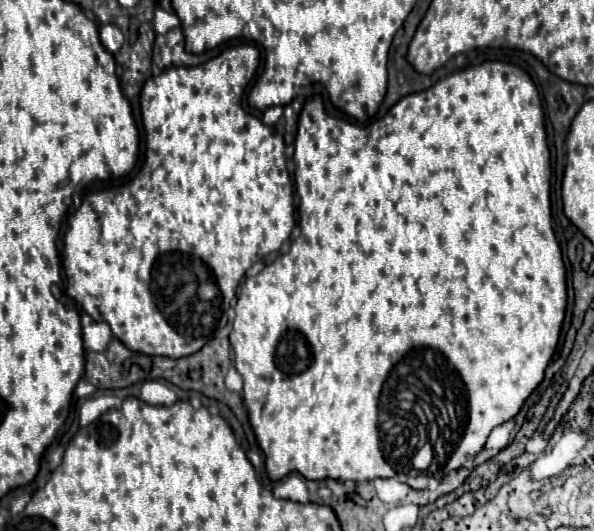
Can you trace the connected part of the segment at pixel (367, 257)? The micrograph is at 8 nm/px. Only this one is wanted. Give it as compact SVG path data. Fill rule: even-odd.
M485 62L481 66L467 66L464 69L452 73L449 78L437 82L433 88L425 90L425 92L417 92L417 94L409 94L405 98L401 98L387 116L383 116L381 120L369 124L369 126L357 126L351 124L343 118L333 118L333 116L325 116L325 108L319 96L311 98L305 102L301 116L299 116L299 132L295 138L295 151L293 161L295 163L294 181L295 192L299 195L300 205L298 207L300 220L299 226L301 232L299 238L291 244L287 254L281 254L275 258L275 262L267 264L257 276L247 276L245 286L241 288L241 296L237 298L237 306L235 306L235 320L233 320L233 330L231 330L231 348L235 354L235 368L243 378L243 402L247 406L249 412L249 422L253 426L257 444L263 454L265 462L265 470L267 476L277 482L281 478L285 478L291 472L299 472L303 478L307 480L339 480L339 482L365 482L365 480L375 480L375 478L395 478L401 484L409 484L415 490L425 490L429 486L429 480L441 480L447 474L457 472L465 462L467 456L477 456L491 430L501 426L503 422L509 422L517 416L517 412L521 410L523 402L531 396L531 392L543 382L545 378L545 370L555 354L557 342L559 342L559 334L561 334L561 326L563 326L563 318L565 318L565 306L567 306L567 284L565 284L565 264L563 264L563 256L561 256L561 248L555 240L555 232L551 228L551 200L549 200L549 180L551 180L551 168L549 168L549 148L547 148L547 136L545 136L545 122L543 122L543 108L541 108L541 100L537 94L535 84L531 82L531 78L517 66L511 64L503 64L503 62ZM423 446L431 448L431 458L429 458L429 466L423 466L425 462L417 462L417 454L421 452Z

